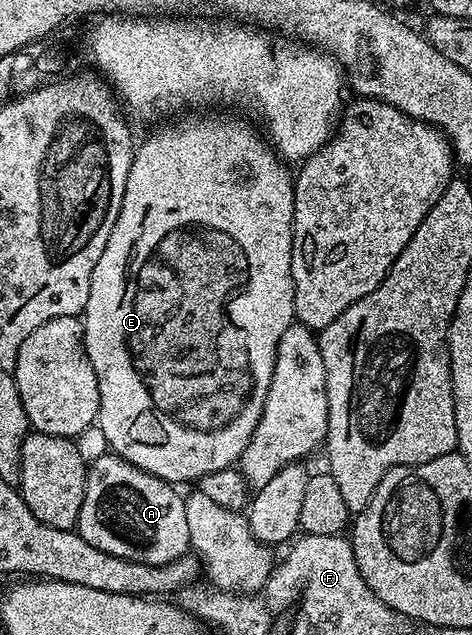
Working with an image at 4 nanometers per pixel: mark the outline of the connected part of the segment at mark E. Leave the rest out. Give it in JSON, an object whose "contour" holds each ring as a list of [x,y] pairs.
{"contour":[[[187,116],[180,118],[185,120],[177,124],[161,123],[156,126],[161,128],[154,129],[141,144],[139,141],[135,145],[130,174],[126,178],[126,194],[122,194],[122,206],[114,230],[110,230],[106,250],[102,250],[98,266],[94,266],[90,298],[86,298],[82,313],[86,354],[98,378],[98,429],[115,455],[173,486],[181,486],[187,480],[198,482],[206,474],[233,467],[239,461],[264,413],[278,342],[296,315],[292,281],[292,219],[296,189],[293,173],[288,173],[289,165],[259,131],[256,133],[236,116]]]}

